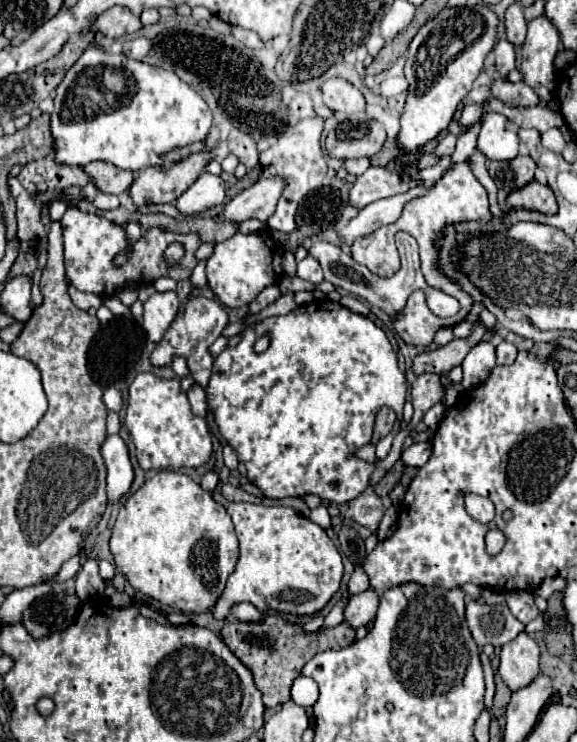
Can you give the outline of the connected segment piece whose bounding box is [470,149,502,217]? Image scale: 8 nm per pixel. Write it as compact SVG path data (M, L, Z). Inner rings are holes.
M476 149L476 151L472 153L472 157L470 157L470 167L472 167L474 177L476 177L476 179L482 183L482 187L488 191L488 197L490 197L490 211L492 211L496 217L500 217L502 211L500 211L500 207L498 207L498 201L496 201L496 191L498 191L498 189L496 189L492 177L490 177L488 171L486 171L486 155Z

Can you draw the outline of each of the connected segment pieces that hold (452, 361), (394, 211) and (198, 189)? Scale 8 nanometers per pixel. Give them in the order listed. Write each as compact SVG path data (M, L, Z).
M478 321L474 325L474 331L468 339L454 339L444 347L438 347L434 351L416 355L412 361L412 371L414 375L422 375L422 373L438 373L438 375L448 375L448 371L456 365L462 363L462 359L466 357L466 353L480 341L488 339L490 333L482 327L482 323Z
M416 185L412 187L410 191L406 193L400 193L396 197L388 197L388 199L380 199L380 201L374 201L372 205L366 205L358 217L354 217L346 227L342 227L338 231L338 235L348 243L352 245L354 239L358 237L364 237L364 235L370 235L374 233L378 227L382 225L388 225L392 221L396 221L404 209L404 205L416 197L422 197L424 193L428 193L428 189L432 189L430 185Z
M202 173L176 201L182 215L194 215L224 203L224 181L218 175Z

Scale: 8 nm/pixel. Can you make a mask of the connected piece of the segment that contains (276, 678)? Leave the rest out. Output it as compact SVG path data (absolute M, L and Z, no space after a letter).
M266 615L258 623L226 619L224 627L222 627L222 641L252 671L256 687L264 695L264 705L266 705L266 709L270 709L270 707L278 707L290 699L292 681L300 675L300 669L316 653L348 647L354 641L354 635L348 635L350 629L352 627L346 621L342 621L334 629L320 629L316 633L308 633L308 631L304 631L302 625L290 623L282 615Z

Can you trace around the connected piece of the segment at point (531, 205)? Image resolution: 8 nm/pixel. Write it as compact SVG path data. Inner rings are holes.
M530 181L524 189L516 189L506 199L508 209L536 209L542 213L556 213L558 203L554 197L554 191L548 185L542 185L540 181Z

